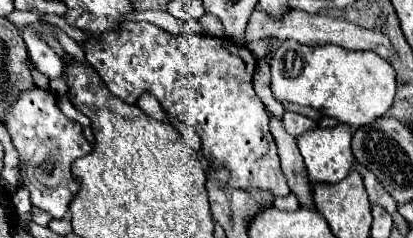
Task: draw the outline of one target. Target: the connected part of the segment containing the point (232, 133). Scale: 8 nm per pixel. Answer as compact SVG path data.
M127 22L119 32L107 32L95 44L91 38L85 44L87 62L95 66L101 74L103 82L109 90L129 102L135 104L143 92L151 92L163 104L163 108L191 126L203 144L203 154L215 168L227 168L231 172L229 186L233 188L265 188L271 190L275 196L287 196L291 190L279 166L277 146L269 132L269 116L253 90L253 72L257 68L255 58L245 46L235 44L229 38L215 38L215 36L171 36L149 22Z

